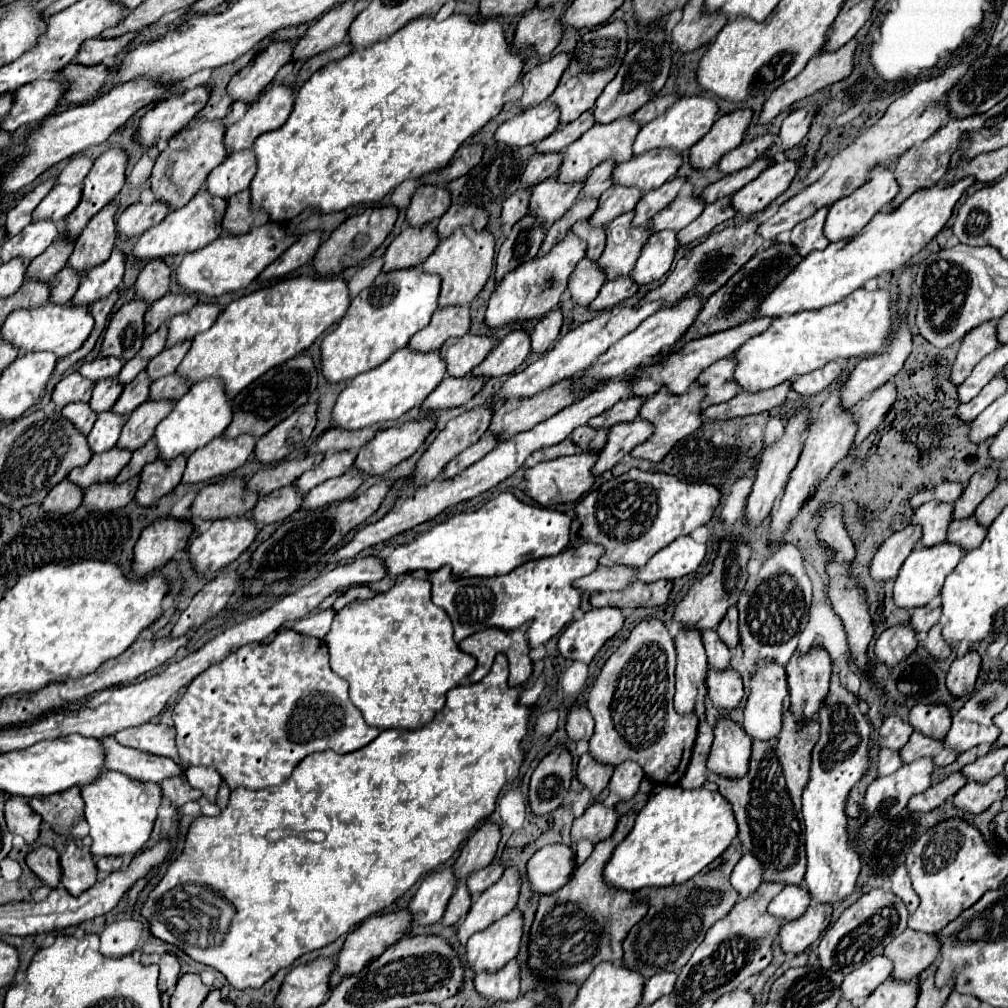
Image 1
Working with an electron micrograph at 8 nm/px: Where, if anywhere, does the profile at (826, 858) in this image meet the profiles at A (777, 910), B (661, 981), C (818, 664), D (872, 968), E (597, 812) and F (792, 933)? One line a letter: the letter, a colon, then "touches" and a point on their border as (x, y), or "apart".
A: touches (808, 893)
B: apart
C: touches (822, 706)
D: apart
E: apart
F: touches (823, 904)

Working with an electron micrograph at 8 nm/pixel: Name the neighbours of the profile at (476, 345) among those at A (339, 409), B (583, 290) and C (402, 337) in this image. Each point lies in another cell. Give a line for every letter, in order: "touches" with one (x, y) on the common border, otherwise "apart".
A: touches (444, 361)
B: apart
C: apart

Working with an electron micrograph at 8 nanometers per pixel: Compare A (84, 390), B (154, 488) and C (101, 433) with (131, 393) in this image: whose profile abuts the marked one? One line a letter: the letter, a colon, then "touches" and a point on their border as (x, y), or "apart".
A: apart
B: apart
C: touches (117, 414)

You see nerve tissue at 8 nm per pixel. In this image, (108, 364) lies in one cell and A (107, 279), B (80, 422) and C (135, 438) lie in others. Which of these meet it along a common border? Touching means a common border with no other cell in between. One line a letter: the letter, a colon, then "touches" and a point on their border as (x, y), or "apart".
A: apart
B: apart
C: apart

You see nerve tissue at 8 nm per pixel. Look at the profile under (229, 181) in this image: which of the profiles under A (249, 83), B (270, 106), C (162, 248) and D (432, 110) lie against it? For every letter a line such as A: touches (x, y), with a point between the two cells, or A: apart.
A: apart
B: touches (239, 151)
C: touches (213, 196)
D: touches (256, 167)

